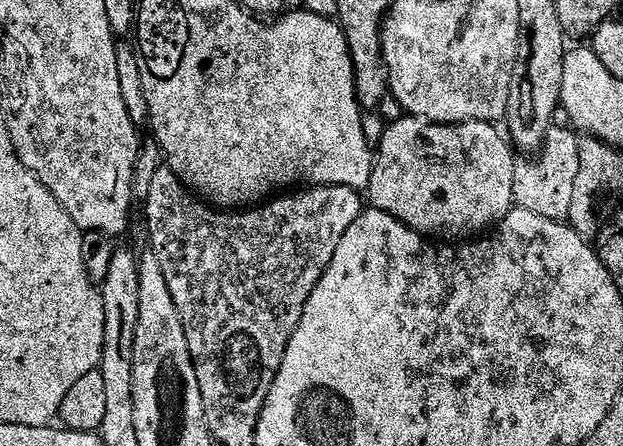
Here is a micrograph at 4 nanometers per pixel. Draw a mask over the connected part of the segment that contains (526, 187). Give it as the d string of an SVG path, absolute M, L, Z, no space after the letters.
M554 127L538 153L538 160L518 161L515 170L516 186L513 189L514 201L518 205L526 210L538 211L548 218L560 219L562 210L570 208L578 199L577 177L590 148L597 141L590 134L583 135L573 130Z

